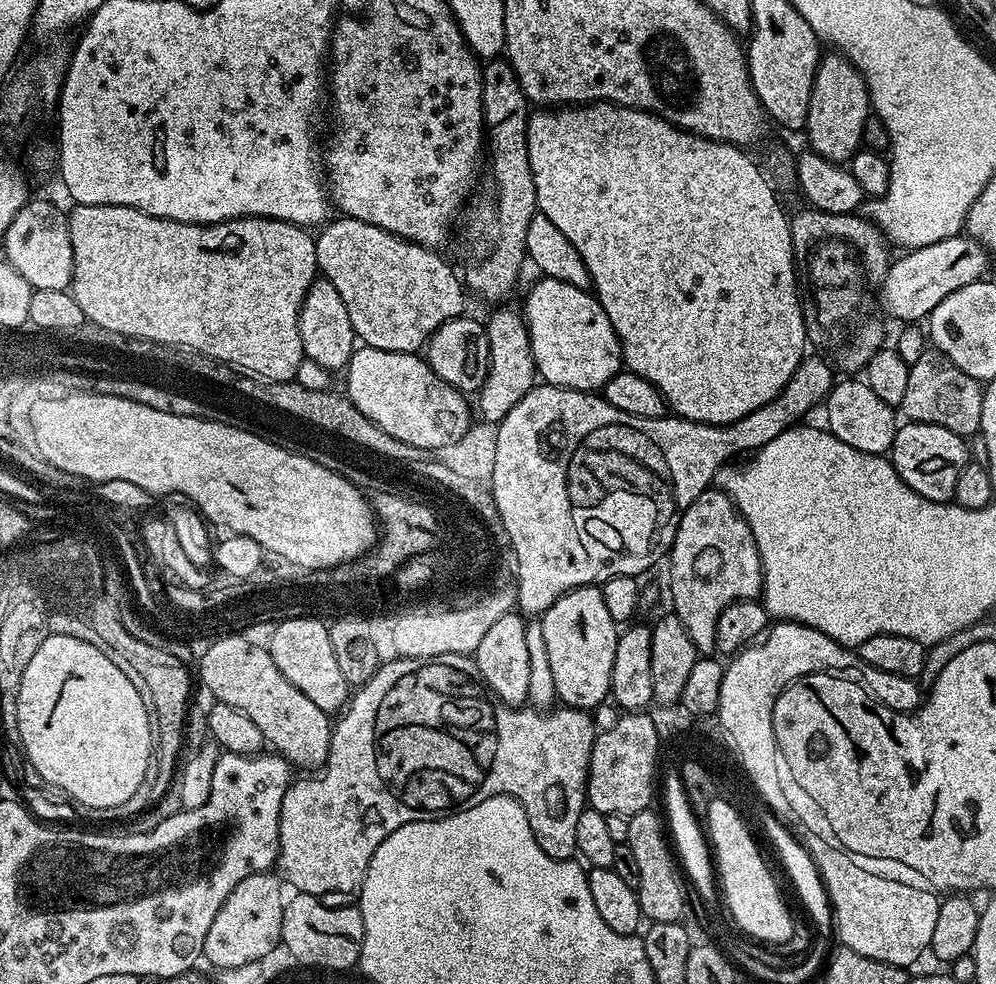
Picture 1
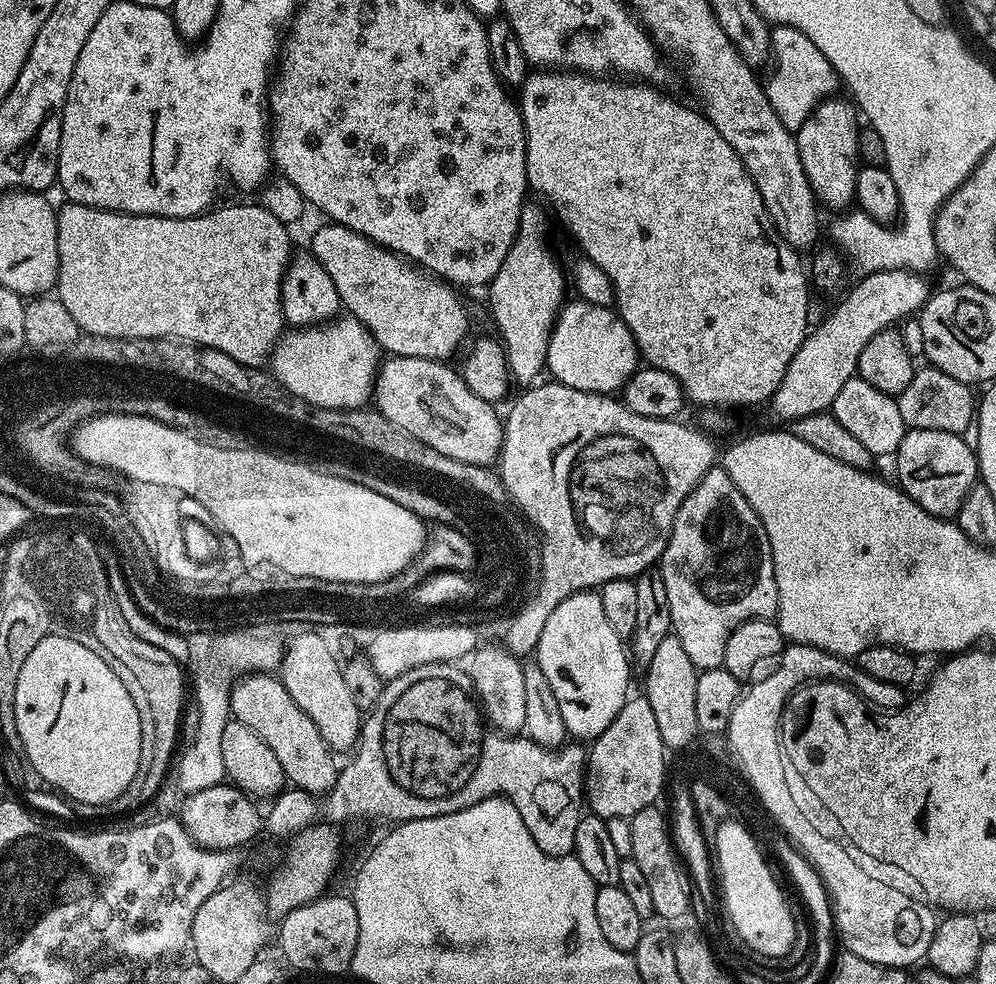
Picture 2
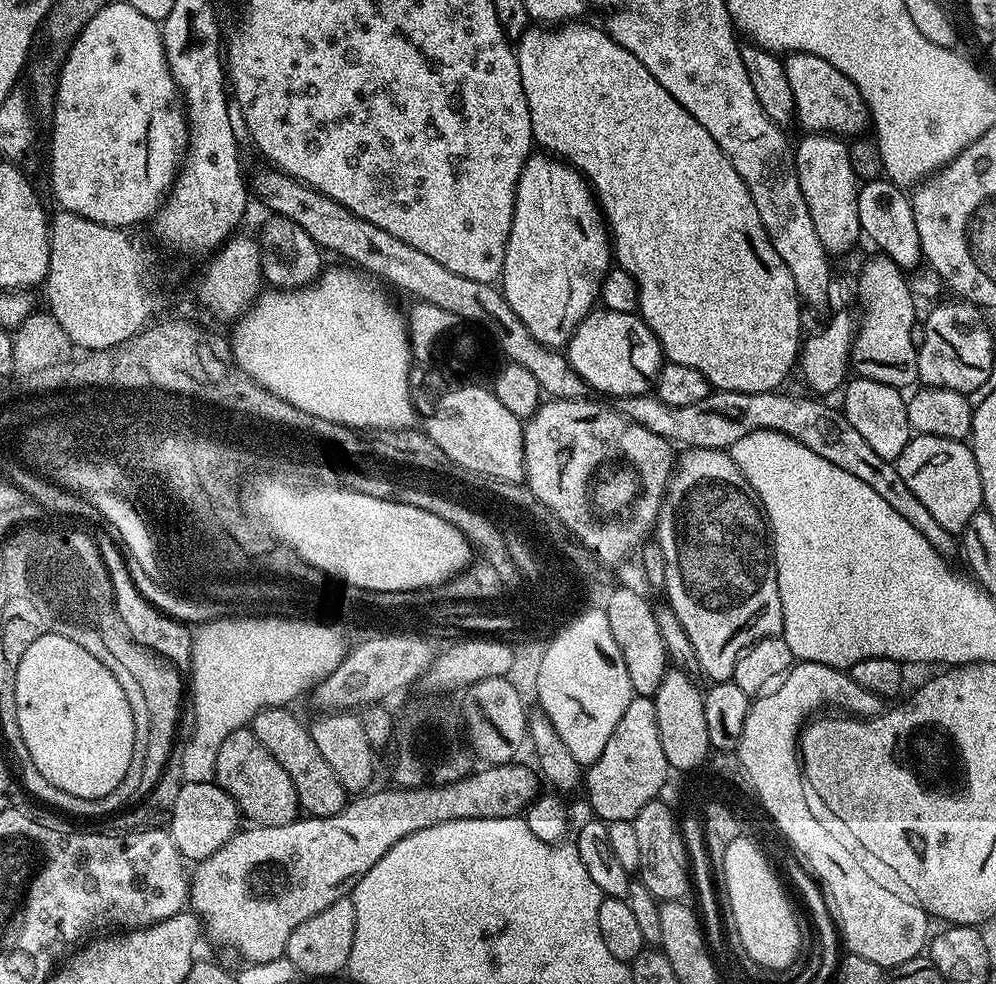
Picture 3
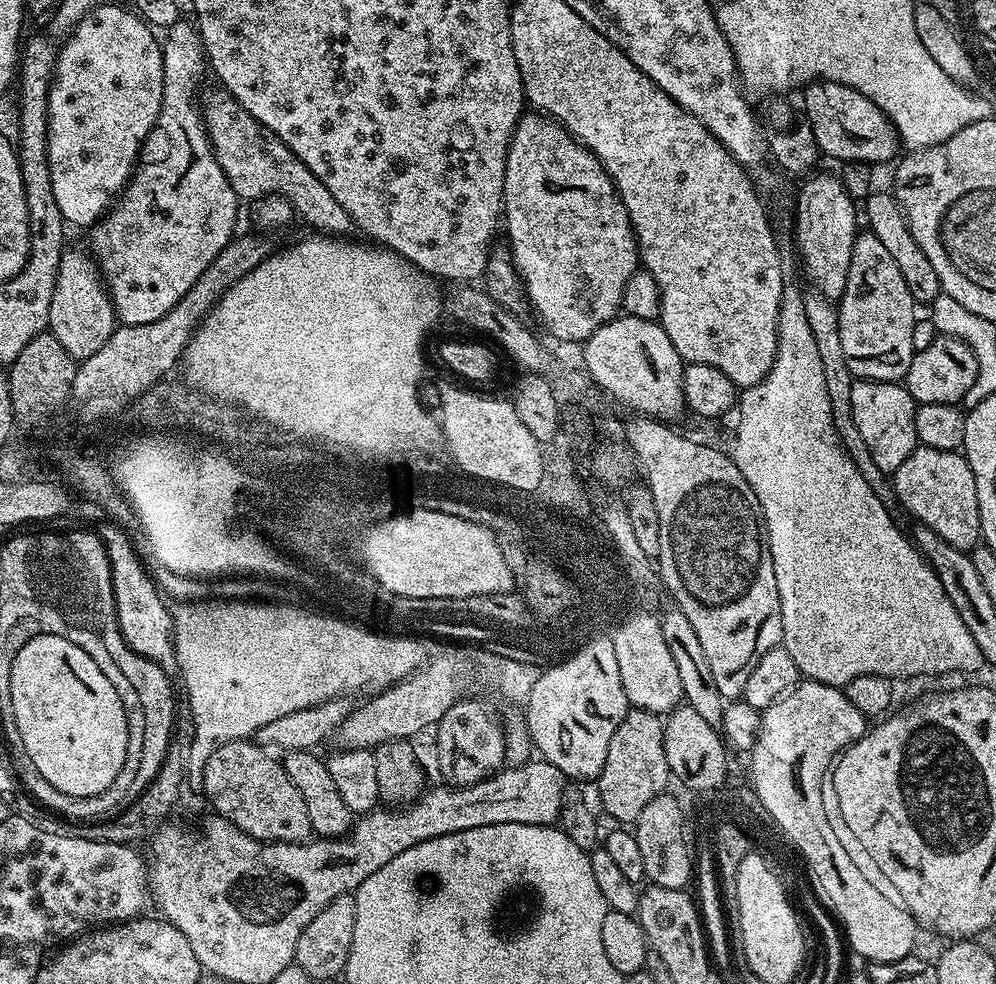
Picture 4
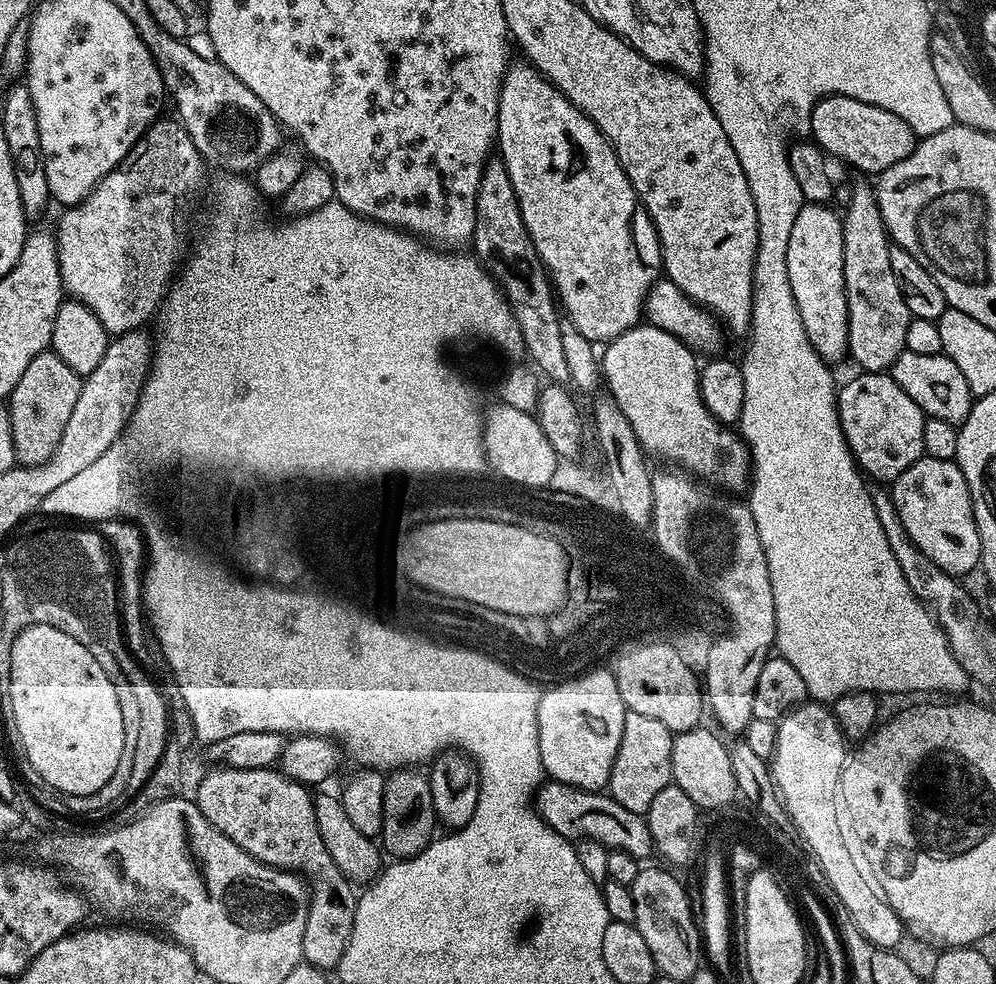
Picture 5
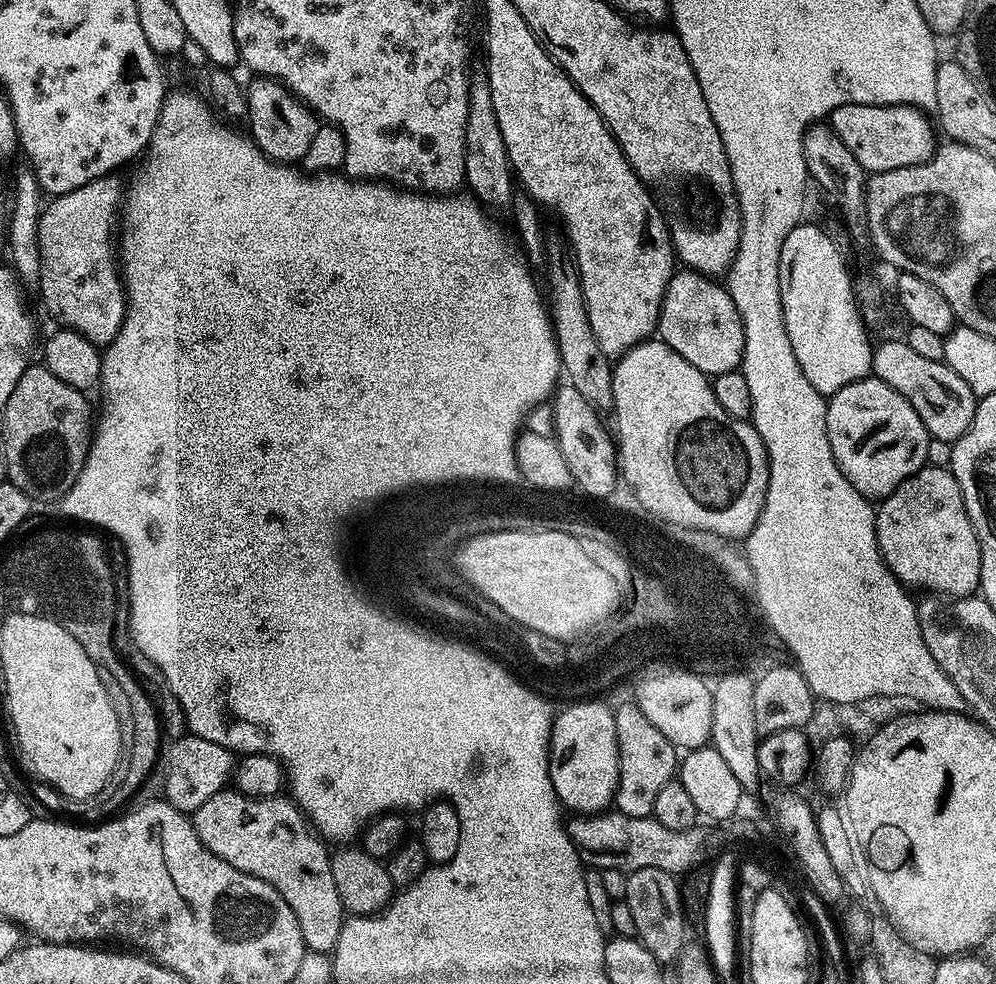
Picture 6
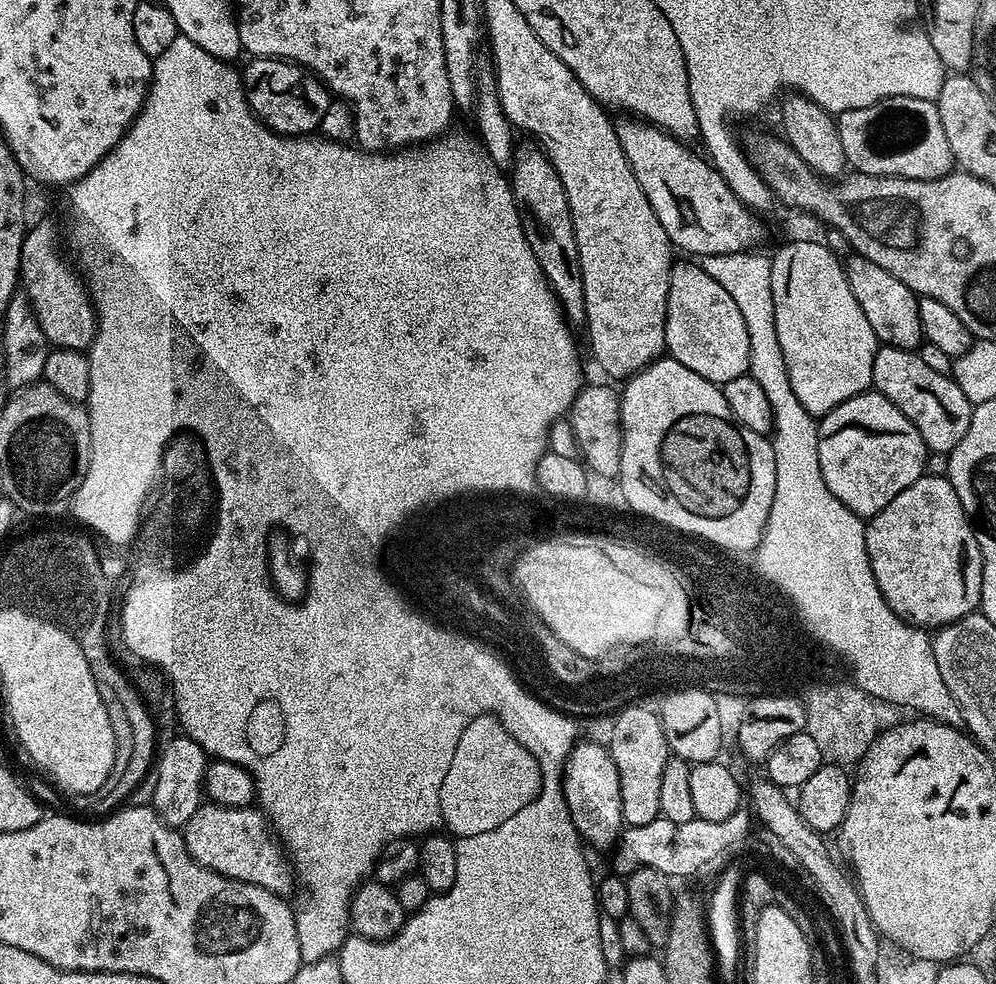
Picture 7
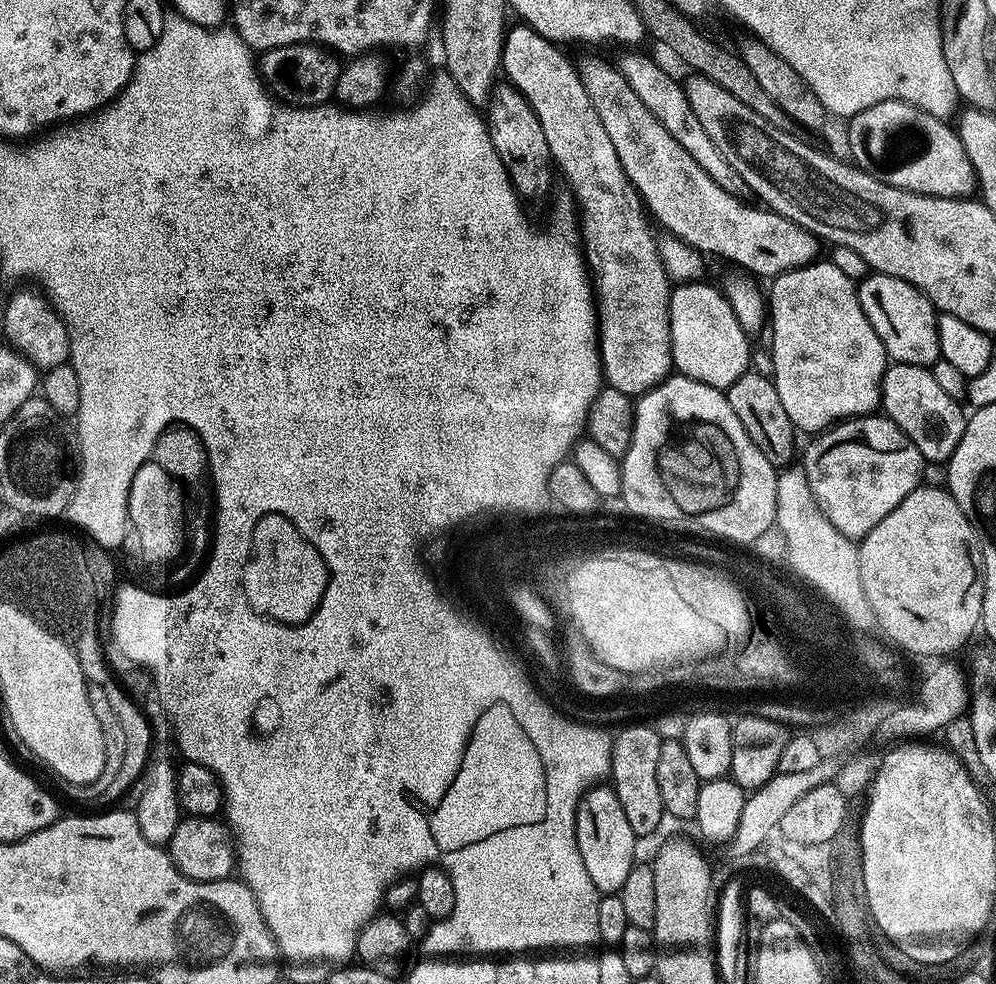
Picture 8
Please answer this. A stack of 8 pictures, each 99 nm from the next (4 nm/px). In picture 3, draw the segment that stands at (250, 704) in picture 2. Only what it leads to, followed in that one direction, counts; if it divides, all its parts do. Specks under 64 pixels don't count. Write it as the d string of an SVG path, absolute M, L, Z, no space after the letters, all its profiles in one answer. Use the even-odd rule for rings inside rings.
M287 707L264 708L250 725L253 734L278 758L278 766L290 774L290 782L294 782L294 790L298 794L301 809L310 816L333 816L343 810L350 796L334 774L333 767L322 758L321 751L311 738L309 725L300 721Z

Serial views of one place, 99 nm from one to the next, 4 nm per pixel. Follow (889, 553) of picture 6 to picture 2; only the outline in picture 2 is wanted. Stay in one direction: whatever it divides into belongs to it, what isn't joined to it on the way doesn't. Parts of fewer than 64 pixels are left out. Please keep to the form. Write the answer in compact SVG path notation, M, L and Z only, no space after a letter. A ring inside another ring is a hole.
M909 428L905 431L898 450L894 453L896 476L899 487L922 510L935 516L955 517L962 506L962 498L972 489L978 480L978 465L973 445L964 441L963 435L946 430L918 430Z

